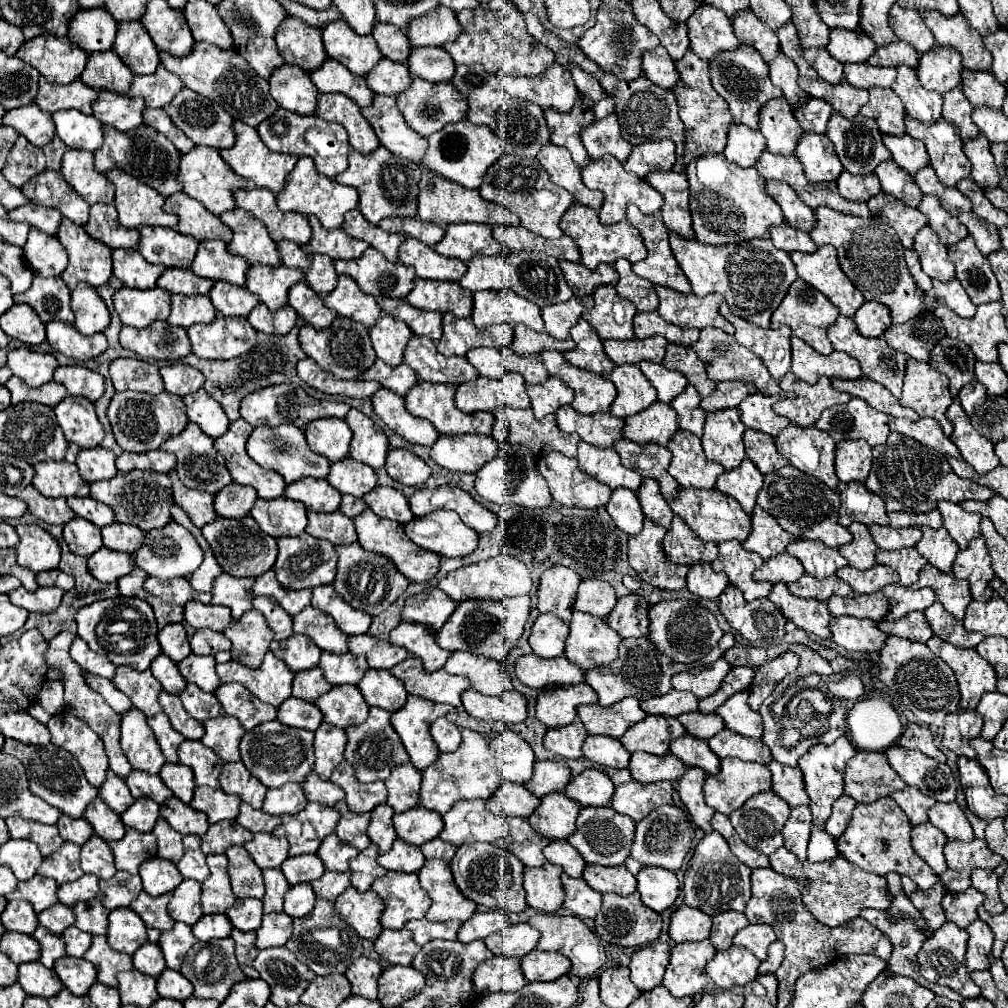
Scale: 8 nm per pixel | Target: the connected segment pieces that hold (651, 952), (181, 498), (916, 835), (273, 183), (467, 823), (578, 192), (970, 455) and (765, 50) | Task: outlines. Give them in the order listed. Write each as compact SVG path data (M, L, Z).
M654 943L648 947L642 947L634 951L630 957L630 977L632 983L644 993L658 985L662 985L664 971L668 967L670 957L670 945L668 943Z
M170 471L168 477L172 481L172 499L174 499L174 503L186 511L186 515L192 519L192 523L196 527L204 527L206 523L216 519L216 511L212 507L212 495L210 493L194 491L194 489L184 487L180 483L176 471Z
M932 823L918 825L912 829L914 851L936 871L936 875L942 875L942 871L946 871L946 859L942 853L946 841L946 835Z
M234 121L234 133L236 133L236 145L230 149L222 149L220 155L222 159L244 179L252 181L256 187L266 187L272 193L280 193L286 187L286 179L290 175L290 171L296 167L298 157L294 155L286 155L286 153L272 153L260 139L260 135L256 133L254 127L242 123L242 121Z
M458 801L444 819L444 831L440 837L454 845L464 843L494 843L506 831L506 819L490 813L484 807L484 801Z
M552 143L544 145L538 151L536 159L550 173L550 179L556 185L560 185L566 191L570 191L576 197L578 203L588 205L588 207L598 211L598 207L602 205L602 193L584 187L582 175L580 175L580 167L572 161L570 153L564 147L558 147L558 145L552 145Z
M954 401L948 407L946 417L954 423L954 431L950 435L952 443L960 449L962 459L966 463L970 463L976 469L976 473L986 473L1000 465L1000 461L994 453L994 445L970 425L970 419L960 403Z
M750 9L736 13L732 19L732 27L740 43L754 45L766 63L770 63L780 53L776 33L768 29Z

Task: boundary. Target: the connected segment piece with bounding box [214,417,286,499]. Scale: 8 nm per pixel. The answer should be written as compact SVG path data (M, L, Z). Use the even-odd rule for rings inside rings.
M240 417L230 423L228 431L222 437L214 441L214 447L224 455L232 481L254 487L260 499L282 497L286 489L286 481L274 471L266 471L258 467L258 463L254 463L254 459L250 459L250 455L244 449L244 443L250 437L252 429L254 427L250 427L250 423L246 423Z

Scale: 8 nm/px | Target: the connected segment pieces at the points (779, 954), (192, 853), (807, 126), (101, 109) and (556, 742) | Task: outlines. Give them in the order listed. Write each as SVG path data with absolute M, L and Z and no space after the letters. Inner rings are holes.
M772 943L770 945L770 949L768 949L768 959L766 961L762 961L762 965L760 965L760 973L774 973L778 967L780 967L780 963L782 963L782 959L785 956L785 947L783 943Z
M186 835L182 841L184 857L178 863L178 871L184 879L196 879L198 883L204 883L204 879L210 875L210 869L206 865L206 855L200 849L200 837Z
M808 99L808 103L798 107L794 111L794 115L804 131L814 131L814 133L822 135L822 133L826 133L826 123L830 121L832 107L830 107L830 103L826 103L822 99Z
M100 91L98 99L92 103L94 117L104 125L116 127L118 131L132 131L144 123L142 97L126 97L110 91Z
M574 719L566 727L548 729L548 733L544 735L544 747L564 759L582 759L584 757L582 745L584 745L586 737L588 737L588 733L586 733L582 721Z

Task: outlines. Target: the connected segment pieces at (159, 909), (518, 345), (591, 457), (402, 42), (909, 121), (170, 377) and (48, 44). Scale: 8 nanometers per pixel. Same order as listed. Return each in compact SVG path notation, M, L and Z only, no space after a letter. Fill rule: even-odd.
M144 891L132 901L132 909L142 917L146 927L154 927L160 931L166 931L174 925L174 919L166 913L166 905L170 901L172 893L166 893L162 897L150 897Z
M516 325L514 327L514 341L512 341L510 347L516 355L534 355L534 353L542 353L542 351L548 351L548 349L566 353L566 351L574 349L574 341L572 339L558 341L544 331L538 333L538 331L528 329L526 325Z
M580 441L576 459L578 459L582 471L586 471L594 479L602 481L610 489L626 487L630 491L638 491L638 487L642 483L642 477L638 473L634 473L632 469L626 469L620 463L620 457L614 449L598 449L586 441Z
M376 23L372 29L372 37L376 39L376 43L386 59L396 61L396 63L406 63L406 59L410 57L412 45L400 27Z
M906 115L906 133L920 139L930 155L930 165L936 171L938 179L948 185L956 187L956 183L970 175L972 165L962 151L962 139L958 135L958 127L938 119L936 123L922 123Z
M168 365L160 369L160 375L164 379L164 389L172 395L188 395L188 393L196 393L202 385L204 385L204 375L190 367L190 365Z
M44 33L26 41L16 57L36 67L50 83L70 83L82 75L88 53L70 43L68 37Z

